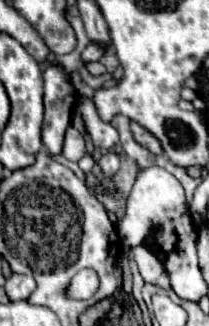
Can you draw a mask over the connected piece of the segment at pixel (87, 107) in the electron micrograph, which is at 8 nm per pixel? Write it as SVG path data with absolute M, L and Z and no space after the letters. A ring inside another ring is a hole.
M80 96L78 110L82 112L86 130L88 130L88 134L92 136L92 142L94 142L96 148L112 150L116 144L120 144L120 138L118 138L116 128L112 128L108 122L102 122L102 120L100 120L100 116L98 116L98 112L96 112L96 106L94 106L94 102L92 102L90 98Z

